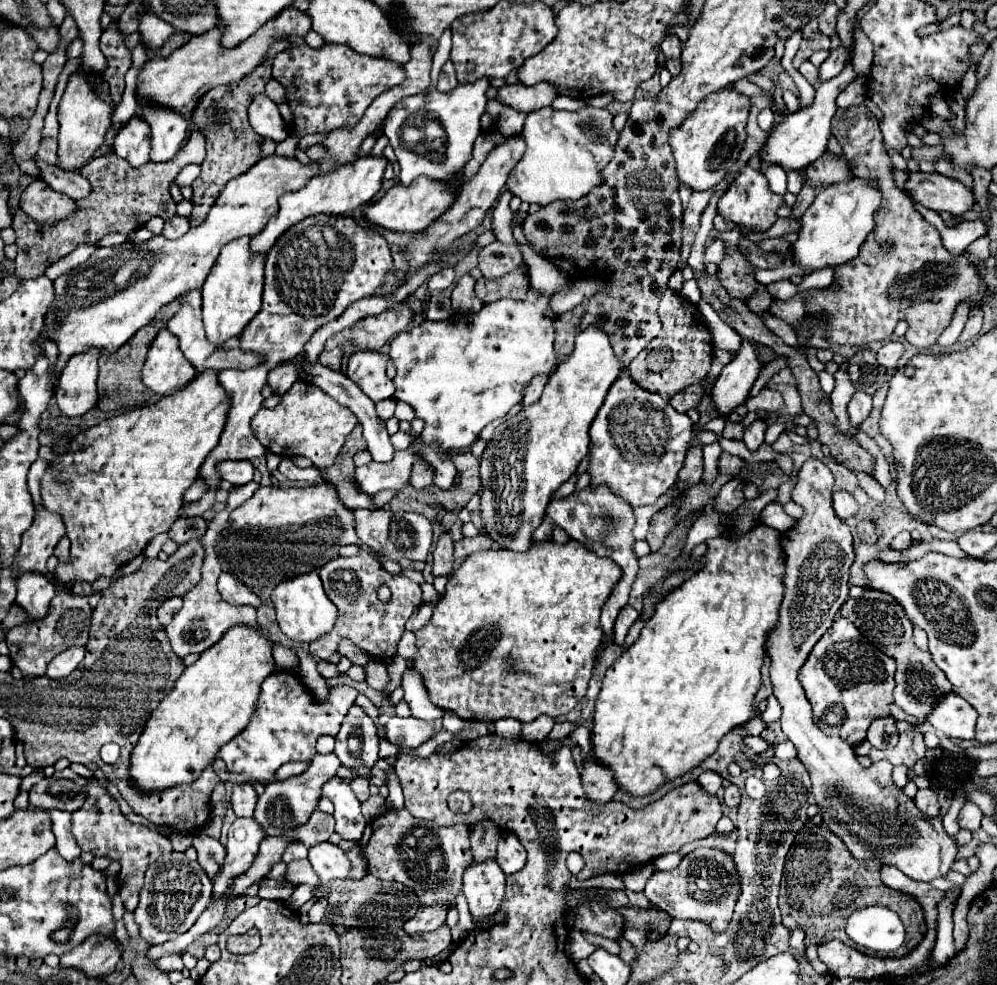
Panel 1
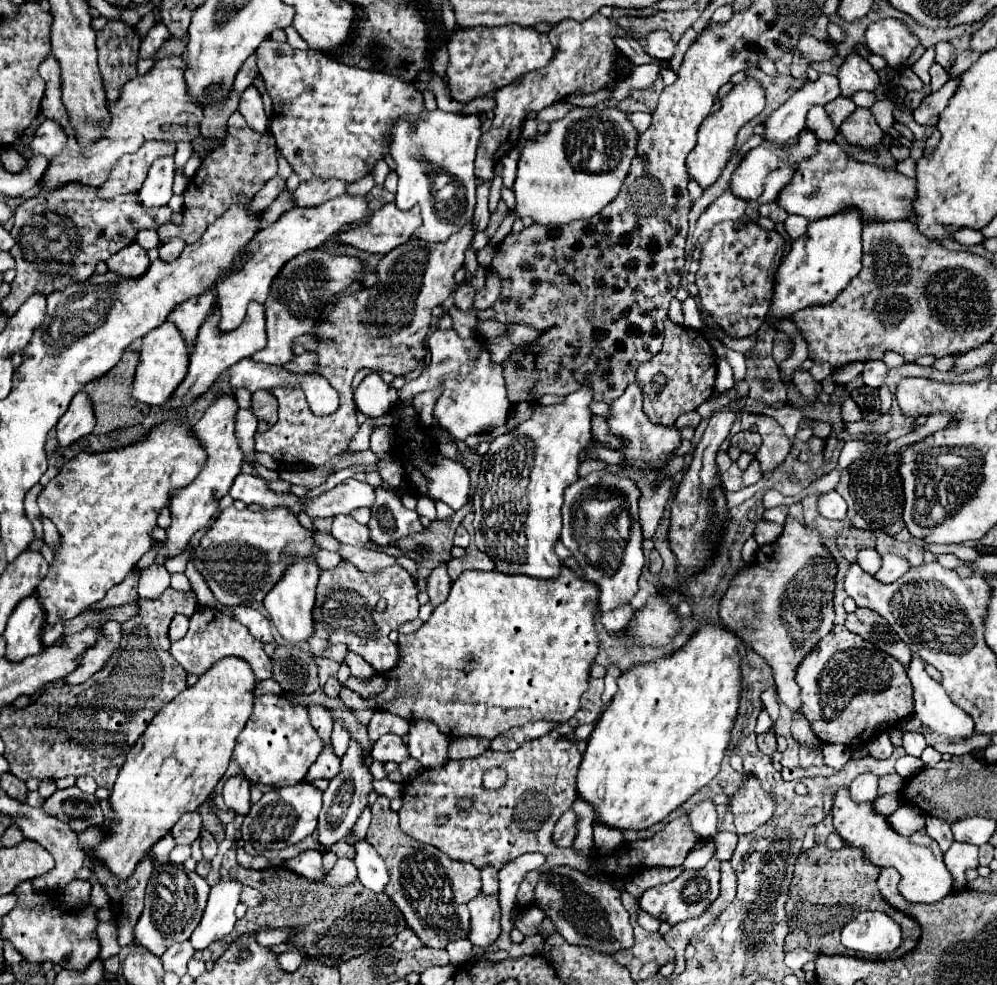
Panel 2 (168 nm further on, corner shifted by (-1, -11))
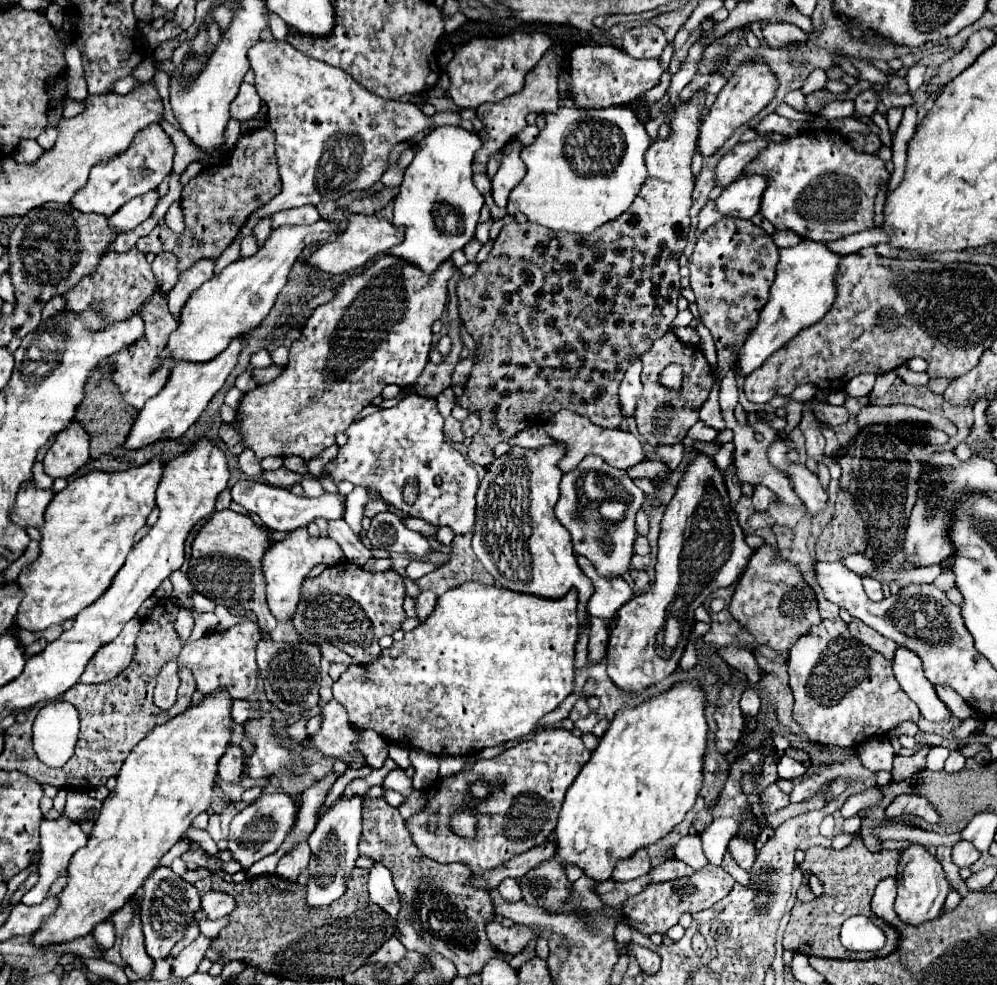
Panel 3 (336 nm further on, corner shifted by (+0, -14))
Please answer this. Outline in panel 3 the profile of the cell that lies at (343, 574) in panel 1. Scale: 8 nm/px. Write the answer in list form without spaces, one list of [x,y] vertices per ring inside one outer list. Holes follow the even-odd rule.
[[[347,560],[325,568],[317,578],[303,582],[303,596],[295,610],[293,626],[307,642],[331,642],[357,664],[373,662],[381,648],[379,638],[393,634],[407,618],[403,612],[403,578],[393,572],[367,572]]]

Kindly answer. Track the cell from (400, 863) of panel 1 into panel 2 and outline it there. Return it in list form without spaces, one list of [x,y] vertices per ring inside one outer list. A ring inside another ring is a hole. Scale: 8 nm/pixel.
[[[378,797],[372,805],[372,823],[366,841],[388,865],[390,881],[386,893],[402,911],[408,927],[422,939],[426,947],[442,949],[450,941],[466,937],[470,931],[470,915],[466,903],[480,893],[480,871],[472,863],[452,861],[448,855],[408,837],[398,823],[398,813],[390,811],[390,799]]]

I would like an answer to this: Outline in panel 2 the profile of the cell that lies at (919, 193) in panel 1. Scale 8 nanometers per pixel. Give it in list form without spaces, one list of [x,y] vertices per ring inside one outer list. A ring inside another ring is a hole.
[[[820,141],[816,157],[802,161],[798,165],[794,179],[780,191],[776,201],[788,213],[804,215],[810,221],[834,215],[846,207],[858,207],[864,213],[864,221],[870,219],[894,221],[916,215],[914,199],[916,199],[916,179],[908,179],[902,173],[882,171],[874,165],[854,161],[834,141],[832,143]]]

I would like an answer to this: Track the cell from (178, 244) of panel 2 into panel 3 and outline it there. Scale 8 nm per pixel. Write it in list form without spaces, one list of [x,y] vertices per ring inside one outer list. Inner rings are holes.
[[[159,254],[155,258],[155,262],[151,264],[153,268],[153,274],[155,274],[155,280],[159,284],[159,292],[165,296],[167,292],[171,292],[171,288],[177,284],[179,280],[179,270],[177,270],[177,260],[173,254]]]

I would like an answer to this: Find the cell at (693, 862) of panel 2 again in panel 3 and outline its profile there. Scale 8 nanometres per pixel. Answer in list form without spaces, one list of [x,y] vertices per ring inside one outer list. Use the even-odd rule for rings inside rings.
[[[713,818],[711,824],[699,834],[703,842],[703,852],[713,866],[721,866],[727,852],[729,840],[739,832],[739,822],[735,818]]]

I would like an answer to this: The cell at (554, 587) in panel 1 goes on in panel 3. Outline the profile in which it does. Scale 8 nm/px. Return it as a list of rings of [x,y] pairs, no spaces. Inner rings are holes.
[[[467,582],[447,590],[431,616],[407,632],[401,642],[383,650],[379,660],[349,666],[333,684],[333,698],[347,708],[349,722],[355,728],[371,728],[389,744],[417,748],[437,758],[475,756],[483,748],[529,734],[541,716],[553,712],[571,694],[577,634],[575,590],[561,600],[547,600]]]

